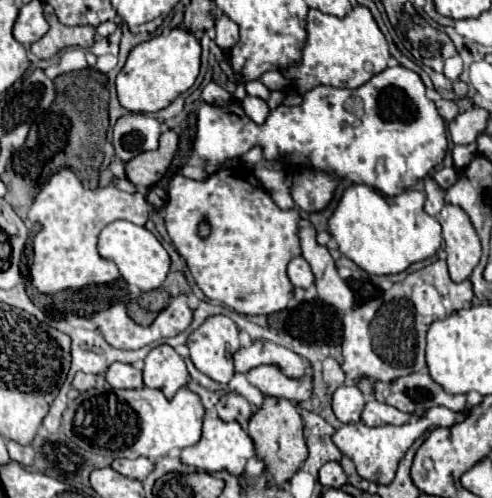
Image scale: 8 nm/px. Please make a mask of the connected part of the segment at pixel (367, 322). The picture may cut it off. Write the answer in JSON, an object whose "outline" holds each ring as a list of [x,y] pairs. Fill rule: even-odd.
{"outline":[[[438,258],[434,264],[408,274],[402,282],[396,282],[382,296],[348,310],[342,318],[342,368],[346,380],[358,384],[358,388],[370,396],[374,380],[390,382],[422,370],[426,366],[424,348],[428,326],[438,318],[450,316],[454,310],[470,308],[472,298],[470,280],[460,284],[452,282],[446,260]]]}

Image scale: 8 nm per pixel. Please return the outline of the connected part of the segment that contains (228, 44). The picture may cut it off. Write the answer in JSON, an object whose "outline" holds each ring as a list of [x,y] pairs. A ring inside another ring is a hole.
{"outline":[[[218,14],[216,18],[216,44],[220,48],[232,48],[238,42],[238,24],[230,20],[226,14]]]}

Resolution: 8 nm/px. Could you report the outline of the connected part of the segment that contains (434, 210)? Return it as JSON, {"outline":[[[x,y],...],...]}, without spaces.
{"outline":[[[432,176],[424,178],[424,186],[426,186],[426,206],[424,206],[424,210],[430,216],[436,216],[444,208],[444,194],[446,192],[436,184],[436,180]]]}

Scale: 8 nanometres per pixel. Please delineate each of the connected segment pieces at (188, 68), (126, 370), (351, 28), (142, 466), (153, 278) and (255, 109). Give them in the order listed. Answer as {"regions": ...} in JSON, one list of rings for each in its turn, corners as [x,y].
{"regions":[[[[178,26],[148,42],[138,44],[130,52],[122,72],[116,78],[118,100],[122,108],[126,108],[128,112],[138,114],[158,112],[166,108],[170,102],[174,102],[182,92],[186,92],[196,82],[198,72],[200,72],[200,42],[192,32]]],[[[116,362],[108,368],[106,380],[112,388],[144,388],[142,372],[136,370],[134,366],[122,364],[122,362]]],[[[356,4],[344,18],[310,8],[306,18],[306,44],[302,48],[302,60],[296,66],[280,68],[280,72],[296,84],[300,94],[320,84],[334,88],[358,88],[374,74],[382,72],[388,66],[388,58],[390,52],[386,38],[366,6]]],[[[134,458],[134,460],[114,460],[112,468],[132,480],[144,480],[152,470],[154,470],[154,462],[150,462],[148,458]]],[[[116,220],[100,232],[98,254],[100,254],[100,258],[112,260],[118,266],[120,276],[126,280],[126,284],[134,286],[142,292],[160,288],[162,282],[166,280],[168,270],[170,270],[170,256],[162,248],[158,238],[150,230],[146,230],[144,226],[136,226],[126,220]]],[[[246,96],[242,100],[242,108],[246,110],[246,114],[256,122],[256,124],[262,124],[268,116],[268,104],[262,100],[262,98],[254,98],[254,96]]]]}

